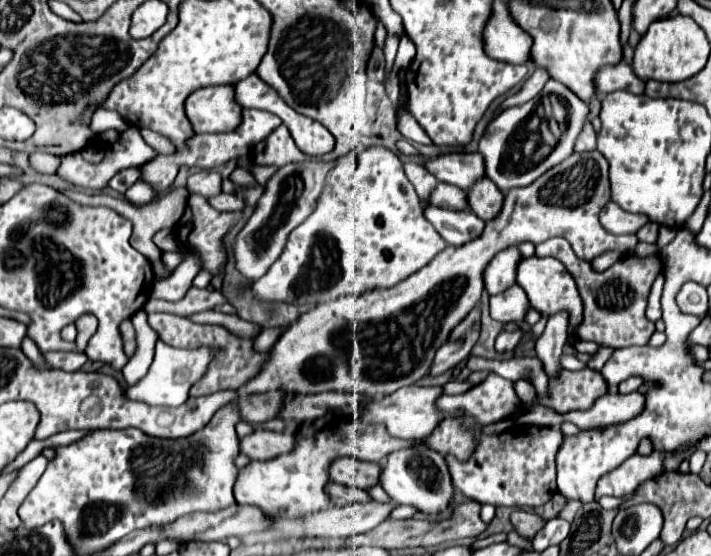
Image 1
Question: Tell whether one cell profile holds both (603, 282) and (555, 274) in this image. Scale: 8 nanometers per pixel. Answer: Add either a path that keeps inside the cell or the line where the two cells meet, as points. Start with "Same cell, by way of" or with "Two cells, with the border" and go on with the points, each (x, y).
Two cells, with the border (535, 254), (541, 258), (553, 257), (557, 259), (574, 278), (583, 305), (581, 322), (577, 324), (575, 330), (575, 336), (578, 339)

